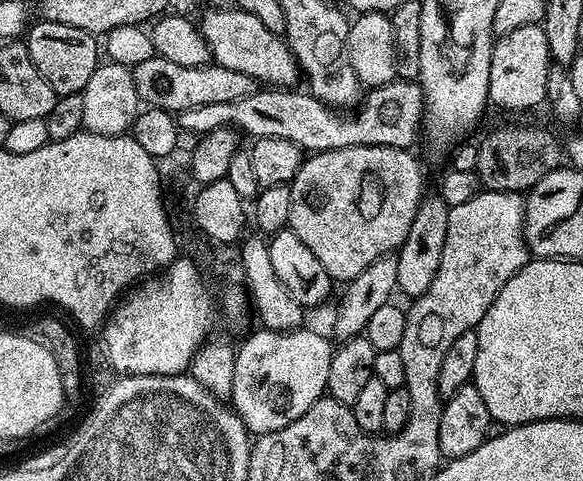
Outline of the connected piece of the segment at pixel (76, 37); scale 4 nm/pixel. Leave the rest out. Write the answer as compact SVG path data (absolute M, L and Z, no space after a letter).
M47 20L33 21L26 34L26 45L34 68L54 88L57 96L78 94L84 91L90 76L94 76L96 67L101 65L102 50L97 35L82 32L82 28L70 28L70 24L58 24Z

